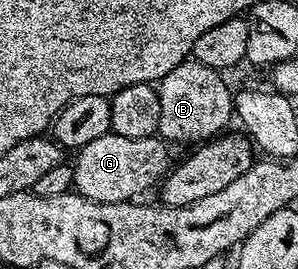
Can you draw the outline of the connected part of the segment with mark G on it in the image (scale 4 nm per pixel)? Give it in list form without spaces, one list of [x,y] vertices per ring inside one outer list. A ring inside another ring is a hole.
[[[113,132],[101,135],[101,139],[93,139],[93,143],[78,150],[79,158],[74,158],[74,192],[97,203],[121,203],[138,198],[138,193],[145,192],[168,172],[167,149],[168,142],[158,135],[141,139],[129,139]]]

